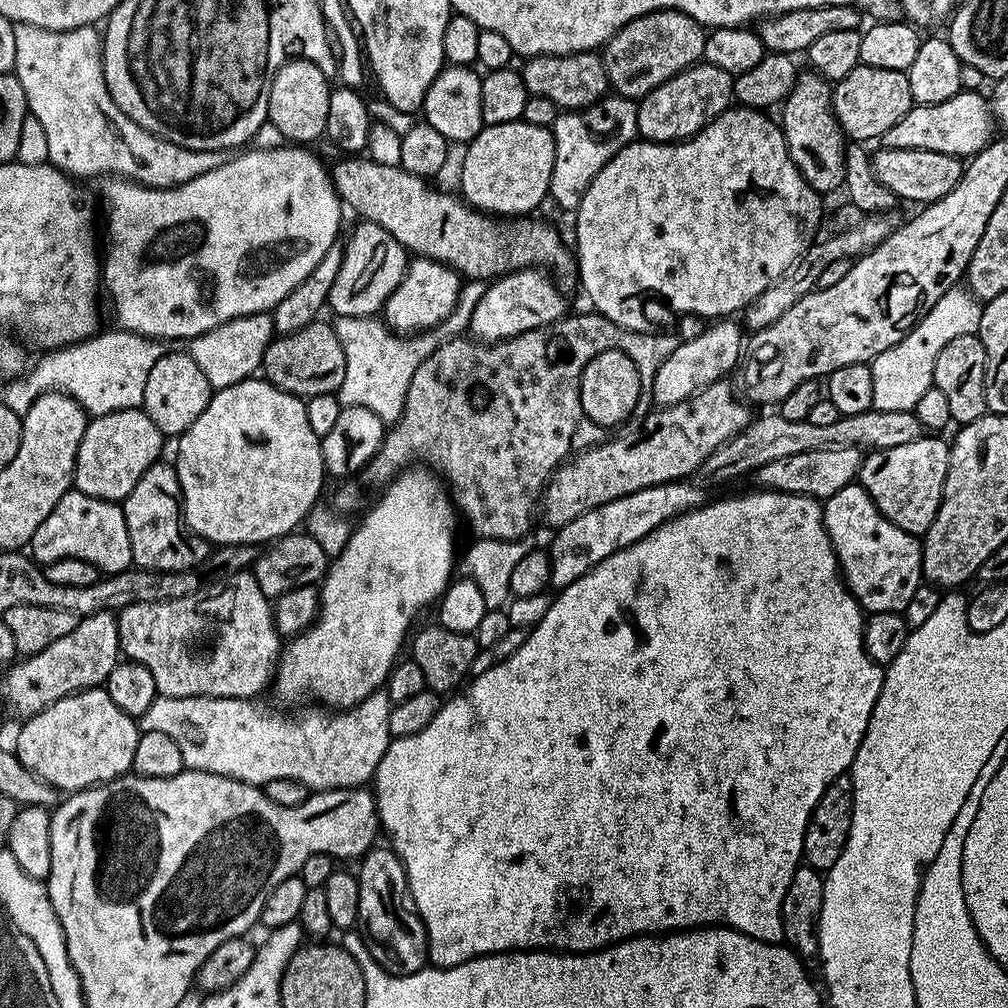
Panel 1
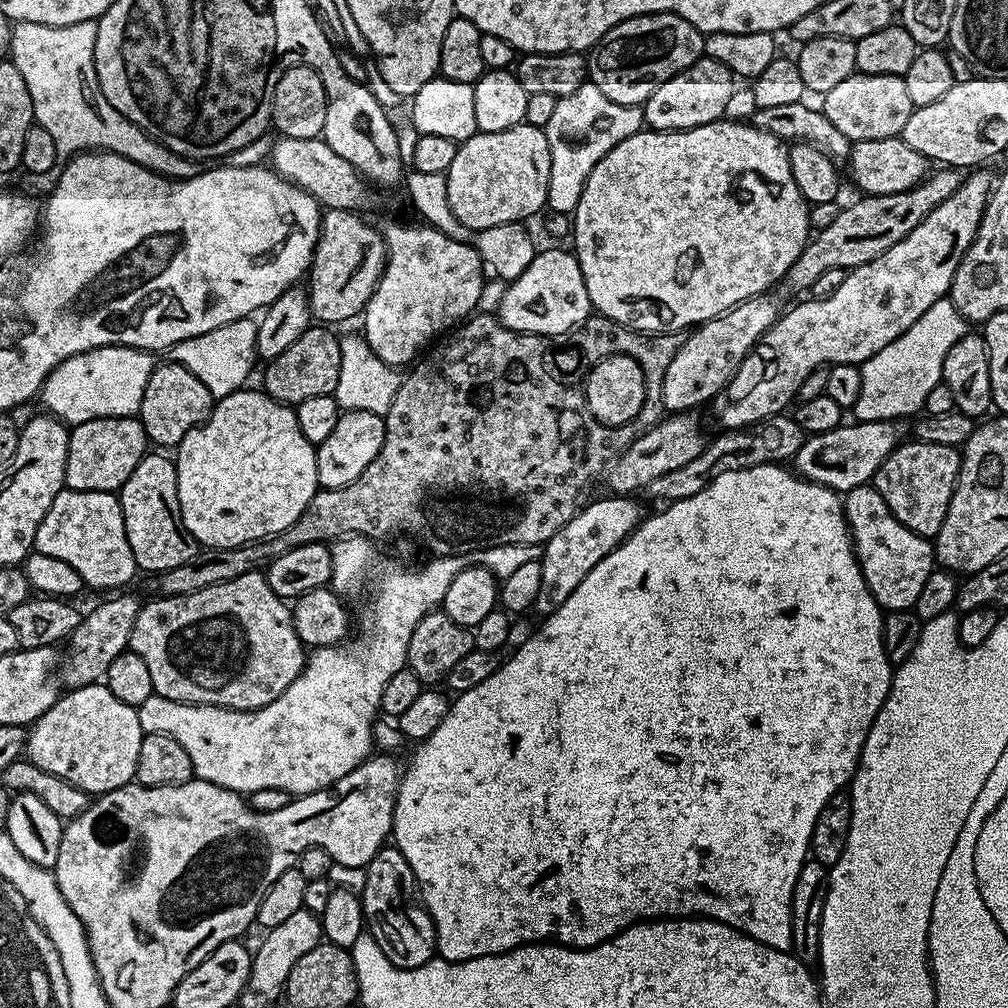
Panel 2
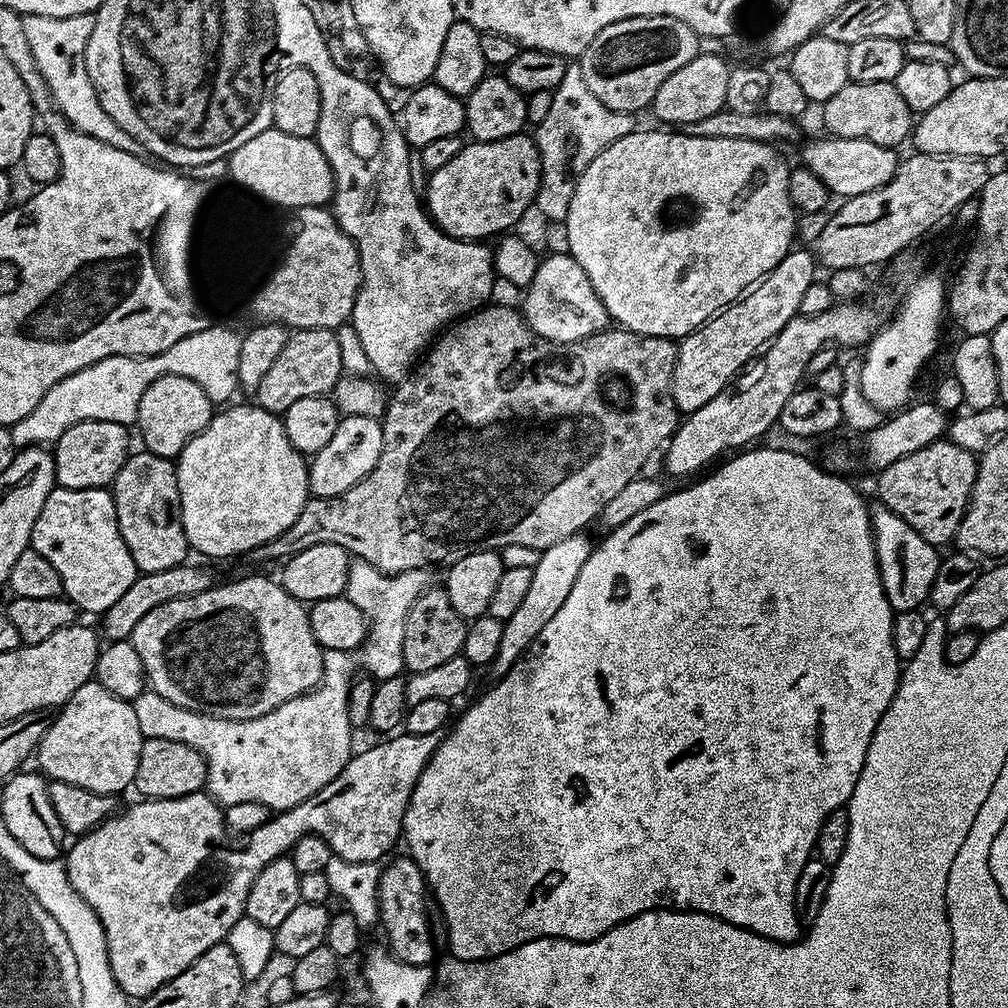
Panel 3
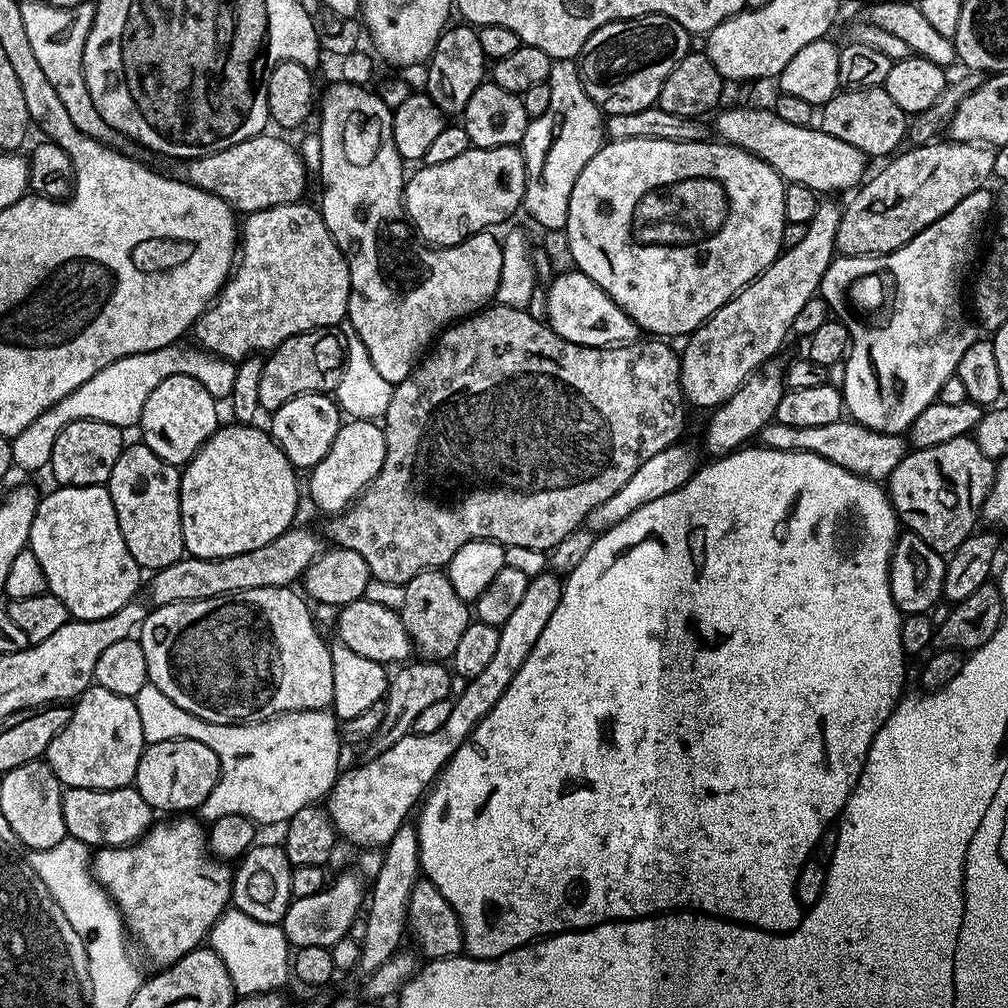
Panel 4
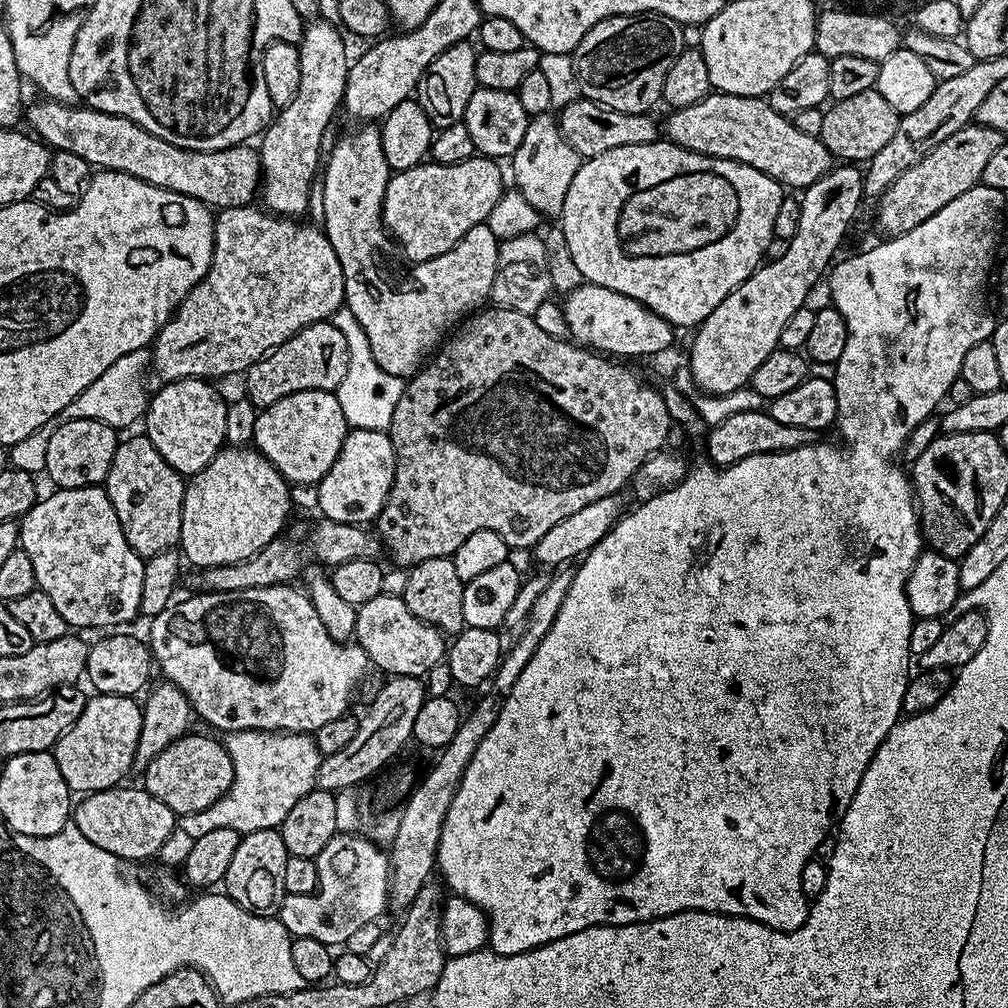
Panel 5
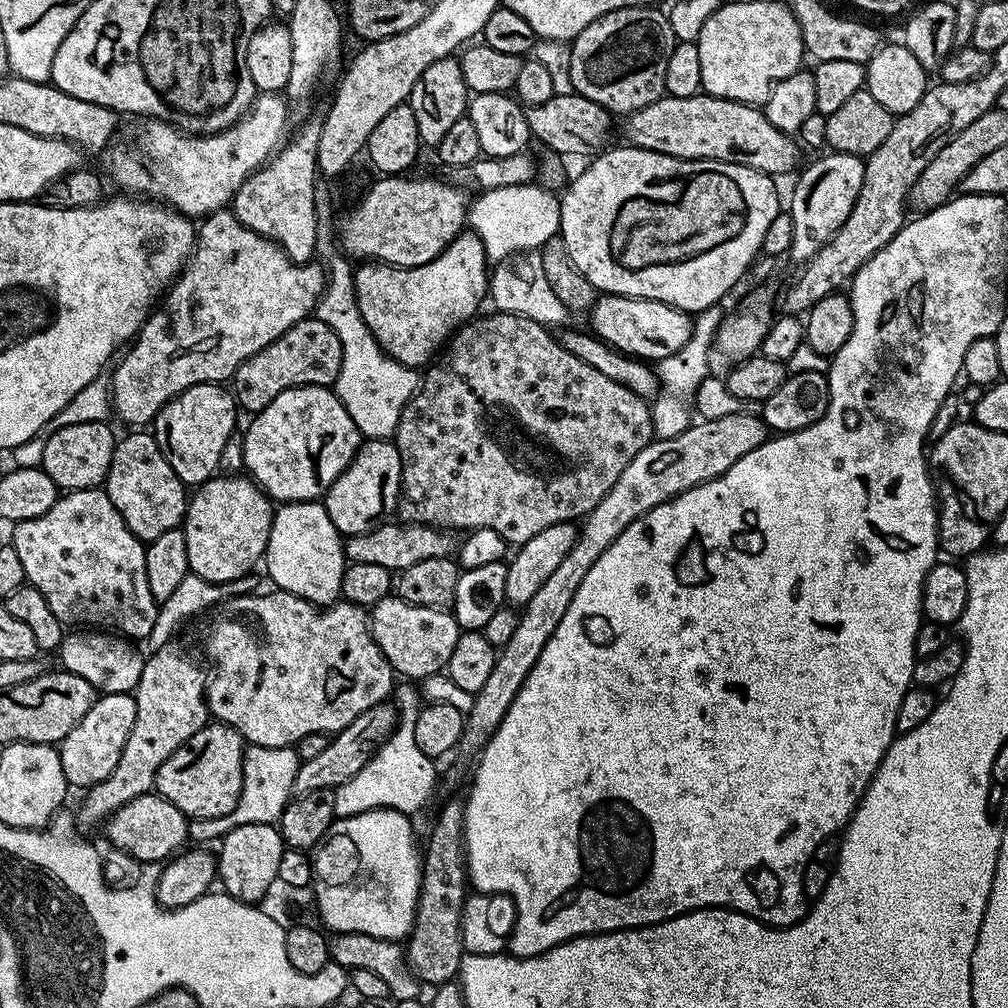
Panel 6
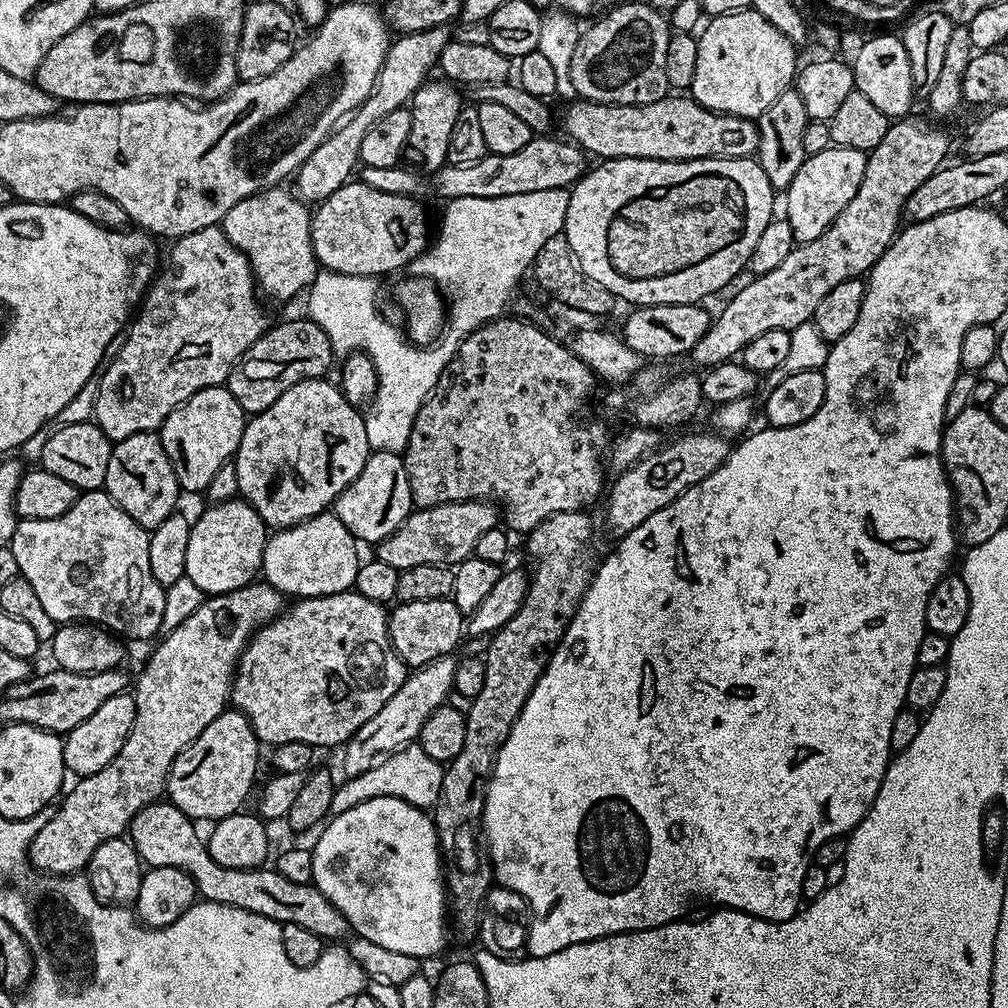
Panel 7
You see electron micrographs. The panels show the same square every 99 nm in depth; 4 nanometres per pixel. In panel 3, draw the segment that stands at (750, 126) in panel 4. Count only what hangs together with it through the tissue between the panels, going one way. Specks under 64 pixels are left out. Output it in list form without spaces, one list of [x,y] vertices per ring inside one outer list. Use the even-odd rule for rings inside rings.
[[[827,138],[828,140],[812,140],[800,156],[803,167],[809,168],[828,188],[833,197],[847,198],[866,194],[870,190],[878,190],[890,182],[896,173],[898,154],[896,148],[883,148],[878,142],[866,142],[862,138]]]

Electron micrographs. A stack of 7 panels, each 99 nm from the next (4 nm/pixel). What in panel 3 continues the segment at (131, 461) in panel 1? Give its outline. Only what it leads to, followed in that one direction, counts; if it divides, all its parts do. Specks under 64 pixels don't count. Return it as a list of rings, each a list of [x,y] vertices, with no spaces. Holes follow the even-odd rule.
[[[83,420],[54,445],[56,458],[56,483],[62,488],[102,488],[111,485],[118,470],[127,462],[130,455],[128,448],[129,425],[105,420]]]

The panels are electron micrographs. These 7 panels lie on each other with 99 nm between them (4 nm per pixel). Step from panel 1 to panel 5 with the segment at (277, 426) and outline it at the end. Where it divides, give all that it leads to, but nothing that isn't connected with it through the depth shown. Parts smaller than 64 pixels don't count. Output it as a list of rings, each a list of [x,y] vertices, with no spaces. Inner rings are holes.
[[[225,446],[197,476],[187,481],[182,506],[182,530],[180,531],[179,551],[183,559],[188,560],[197,569],[226,566],[242,562],[258,550],[262,550],[270,541],[277,539],[285,531],[288,511],[292,508],[290,485],[284,475],[262,455],[255,447],[234,448]]]

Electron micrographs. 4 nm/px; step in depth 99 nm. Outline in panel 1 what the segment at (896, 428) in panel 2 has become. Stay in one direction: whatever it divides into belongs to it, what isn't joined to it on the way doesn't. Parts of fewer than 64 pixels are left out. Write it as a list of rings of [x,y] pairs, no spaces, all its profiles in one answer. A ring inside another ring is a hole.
[[[823,448],[822,450],[805,450],[802,454],[789,454],[786,458],[777,458],[774,462],[766,462],[766,466],[758,466],[754,473],[761,489],[769,492],[785,492],[786,494],[802,494],[818,501],[826,501],[842,486],[853,483],[860,475],[862,452],[859,448]]]

